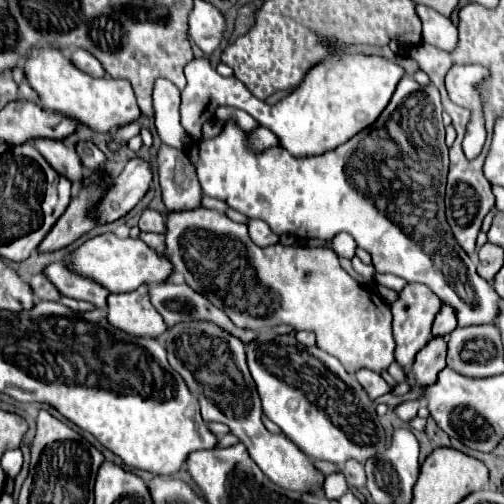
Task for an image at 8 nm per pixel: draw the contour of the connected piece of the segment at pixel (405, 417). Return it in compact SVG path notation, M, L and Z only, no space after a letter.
M405 402L405 404L401 404L399 408L395 408L395 414L397 414L403 422L409 422L409 420L413 420L413 418L417 416L417 408L419 408L417 402Z

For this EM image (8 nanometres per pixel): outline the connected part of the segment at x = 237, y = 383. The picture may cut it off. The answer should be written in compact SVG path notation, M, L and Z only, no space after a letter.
M209 320L179 322L163 334L169 364L185 380L191 394L201 404L201 416L205 422L223 422L231 428L231 434L245 444L253 462L275 484L287 490L309 492L311 486L323 484L323 474L317 472L311 460L281 434L269 434L261 422L261 404L255 392L255 382L247 370L245 346L239 338L231 336Z

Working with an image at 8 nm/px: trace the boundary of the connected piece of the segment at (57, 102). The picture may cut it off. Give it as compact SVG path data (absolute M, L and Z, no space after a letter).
M39 48L37 56L29 56L25 60L25 70L27 82L39 92L43 108L47 108L49 112L65 114L81 126L91 128L93 132L107 134L135 122L141 116L133 88L127 80L87 76L85 72L79 72L61 50Z

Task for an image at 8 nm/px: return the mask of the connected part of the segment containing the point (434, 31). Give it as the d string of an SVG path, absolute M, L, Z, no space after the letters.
M415 6L415 12L423 22L423 42L445 52L451 52L457 46L457 26L449 18L427 6Z

